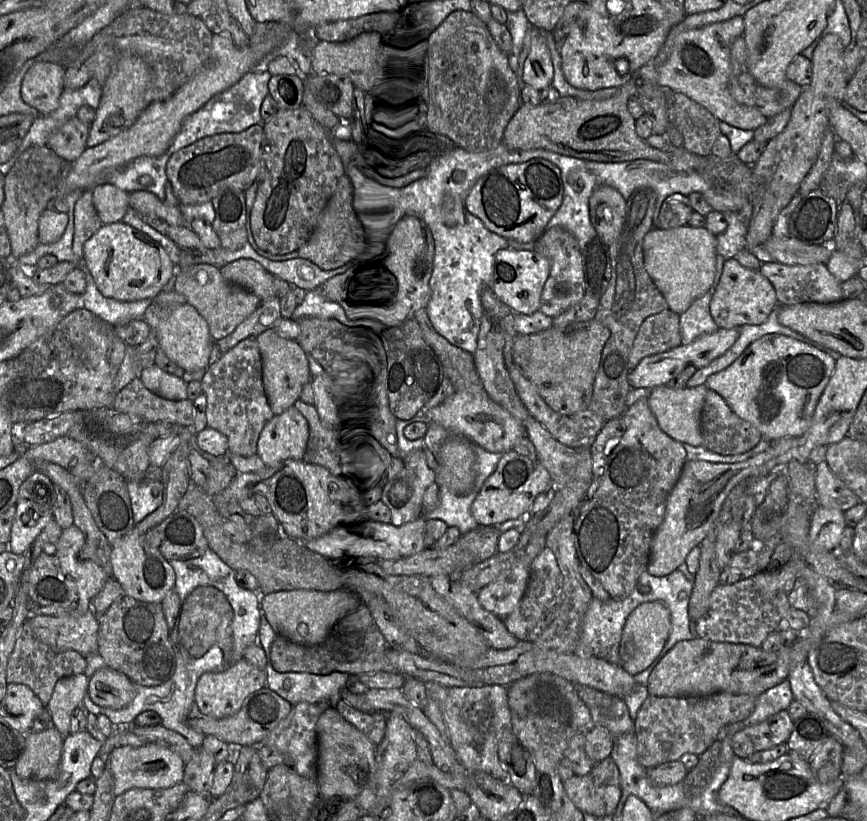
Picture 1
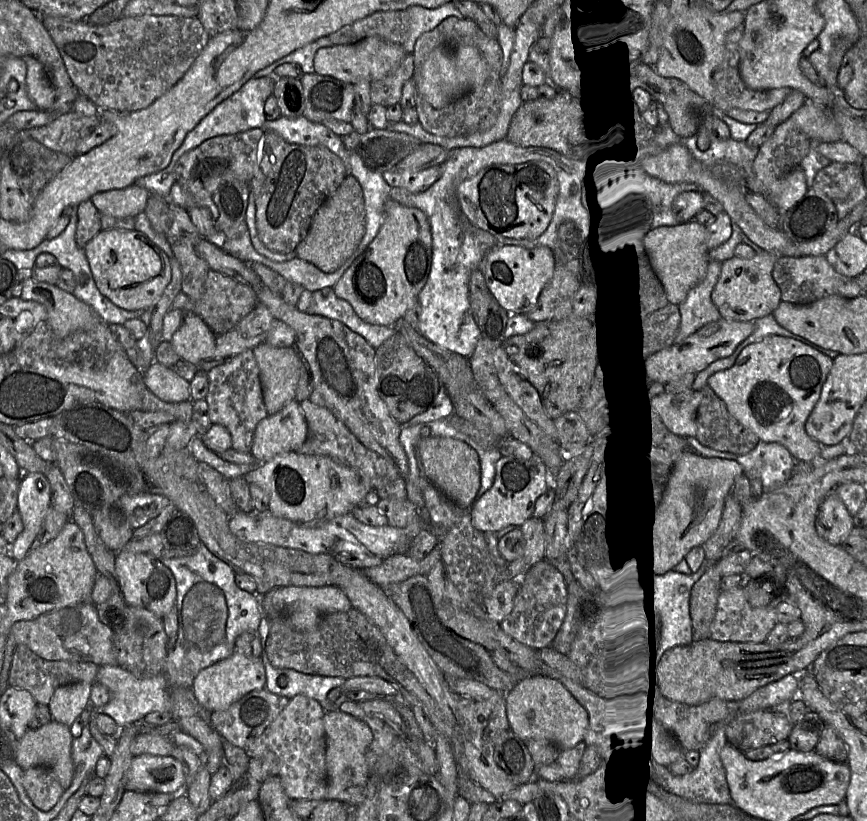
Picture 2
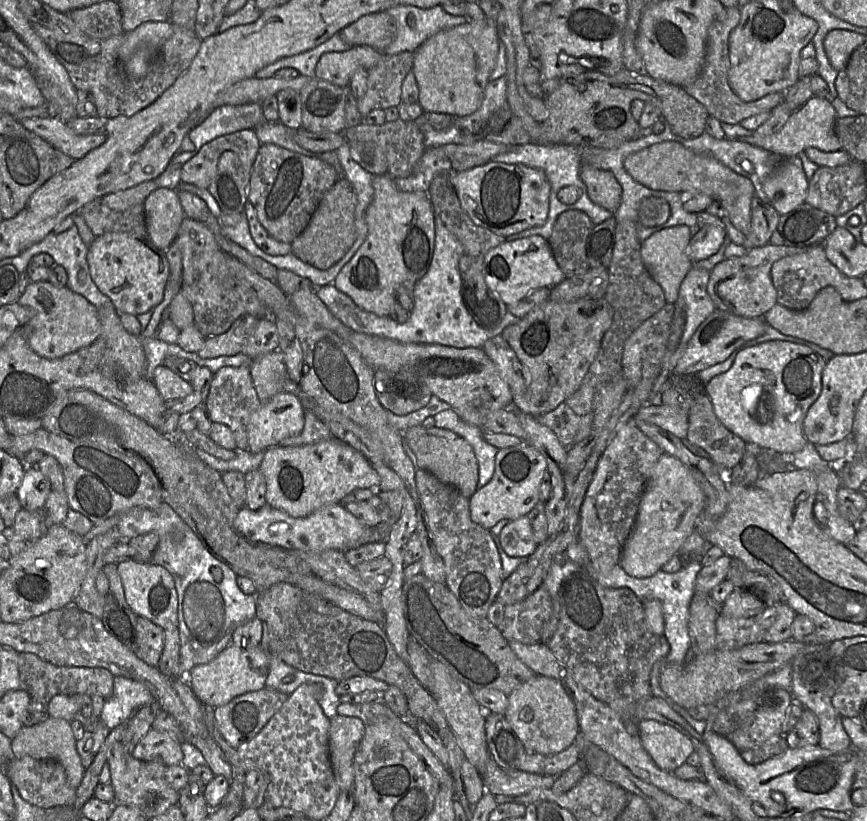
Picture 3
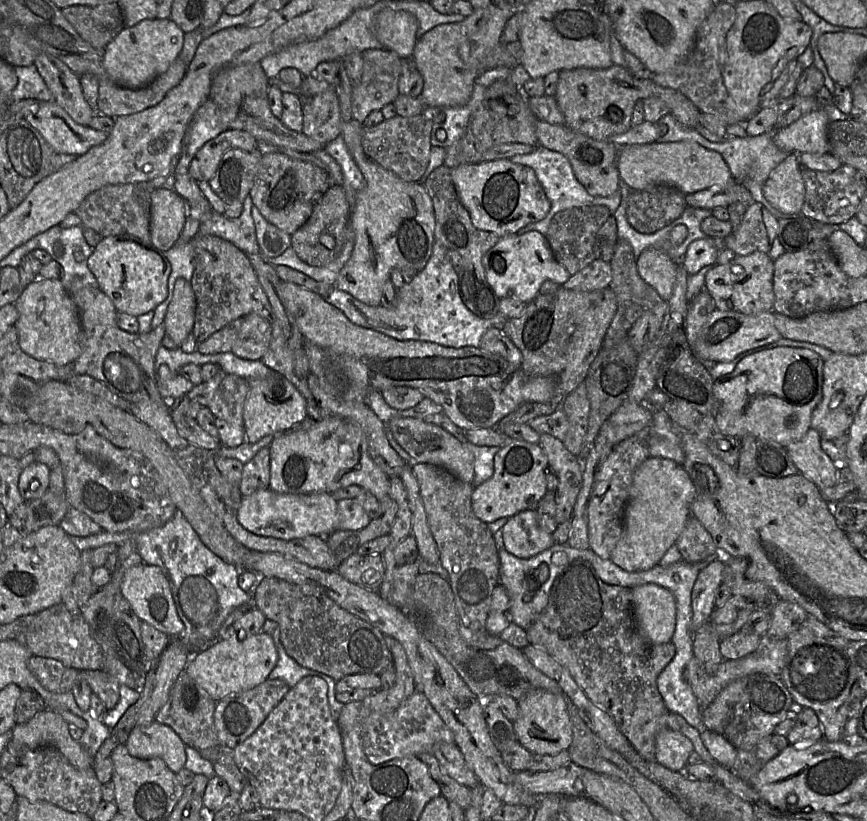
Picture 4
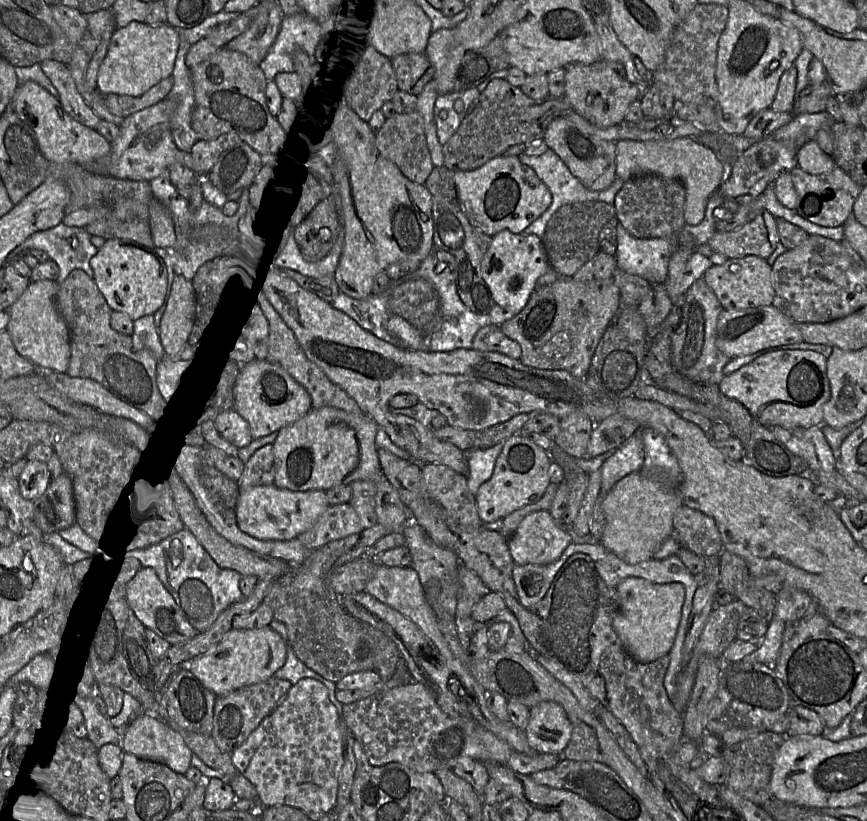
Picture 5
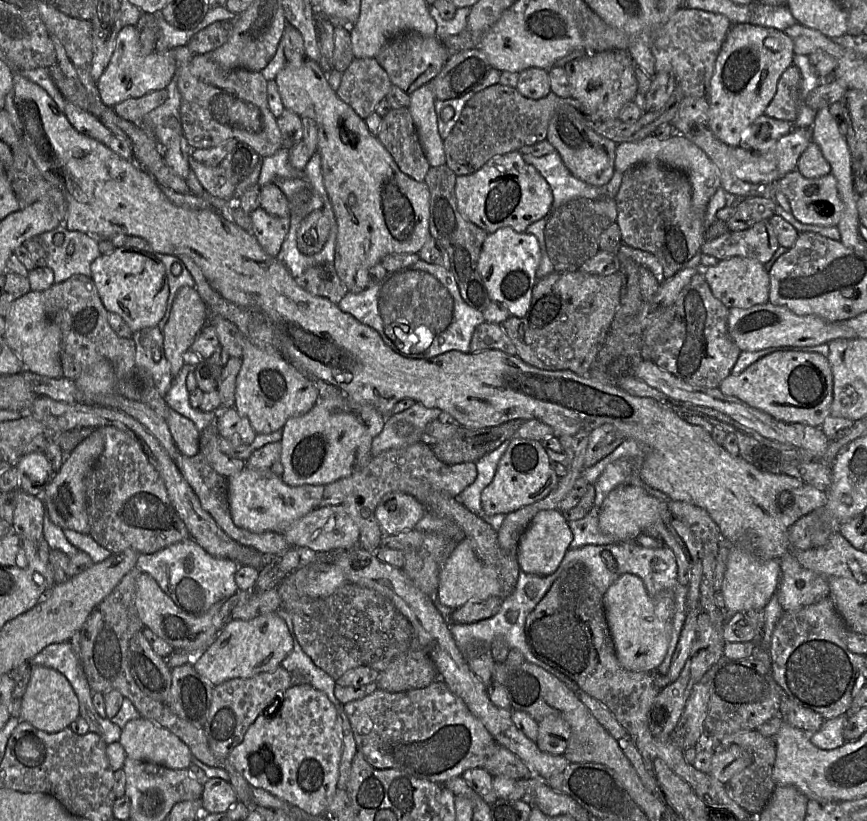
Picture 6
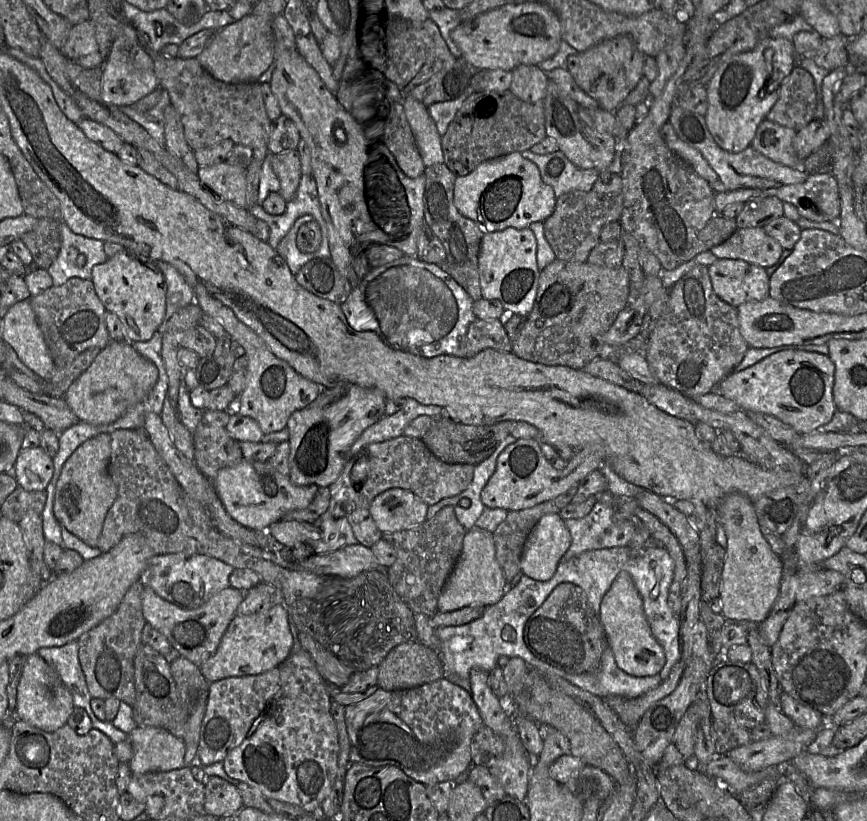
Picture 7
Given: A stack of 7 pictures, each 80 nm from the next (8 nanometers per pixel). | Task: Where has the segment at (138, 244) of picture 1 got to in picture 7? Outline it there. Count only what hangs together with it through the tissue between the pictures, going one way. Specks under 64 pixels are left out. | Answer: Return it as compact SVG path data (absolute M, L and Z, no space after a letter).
M123 250L92 269L92 282L101 303L117 315L125 341L145 342L158 331L166 310L167 285L156 262Z

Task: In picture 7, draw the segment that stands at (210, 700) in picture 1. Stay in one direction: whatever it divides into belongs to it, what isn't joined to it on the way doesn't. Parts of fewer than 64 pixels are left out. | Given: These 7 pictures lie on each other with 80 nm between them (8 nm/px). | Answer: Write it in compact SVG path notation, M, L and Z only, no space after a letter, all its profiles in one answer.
M283 603L252 614L236 614L215 653L199 667L200 672L212 683L228 677L257 675L278 667L291 654L293 646L288 619L289 611Z

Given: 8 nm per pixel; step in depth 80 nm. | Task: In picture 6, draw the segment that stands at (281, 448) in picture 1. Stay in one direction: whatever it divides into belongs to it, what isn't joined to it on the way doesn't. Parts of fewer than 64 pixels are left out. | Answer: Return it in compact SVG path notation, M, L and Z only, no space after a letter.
M243 337L242 365L236 379L234 408L249 419L257 434L270 434L284 427L287 420L307 413L319 398L311 378L291 364L281 353L269 352Z

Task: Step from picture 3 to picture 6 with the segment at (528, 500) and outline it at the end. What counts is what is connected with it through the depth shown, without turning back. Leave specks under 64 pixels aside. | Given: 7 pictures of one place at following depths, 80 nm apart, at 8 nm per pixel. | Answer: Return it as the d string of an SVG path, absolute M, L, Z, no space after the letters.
M513 437L499 459L492 481L481 492L482 515L508 514L546 497L560 480L550 463L542 442Z

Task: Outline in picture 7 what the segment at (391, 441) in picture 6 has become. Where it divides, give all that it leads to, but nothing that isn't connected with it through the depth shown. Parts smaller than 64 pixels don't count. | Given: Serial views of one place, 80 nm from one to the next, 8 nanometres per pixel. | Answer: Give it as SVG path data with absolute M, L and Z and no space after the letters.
M406 398L402 409L393 415L382 417L361 436L352 451L352 459L382 442L403 436L405 427L419 416L439 418L441 410L439 406L423 405L412 398Z

